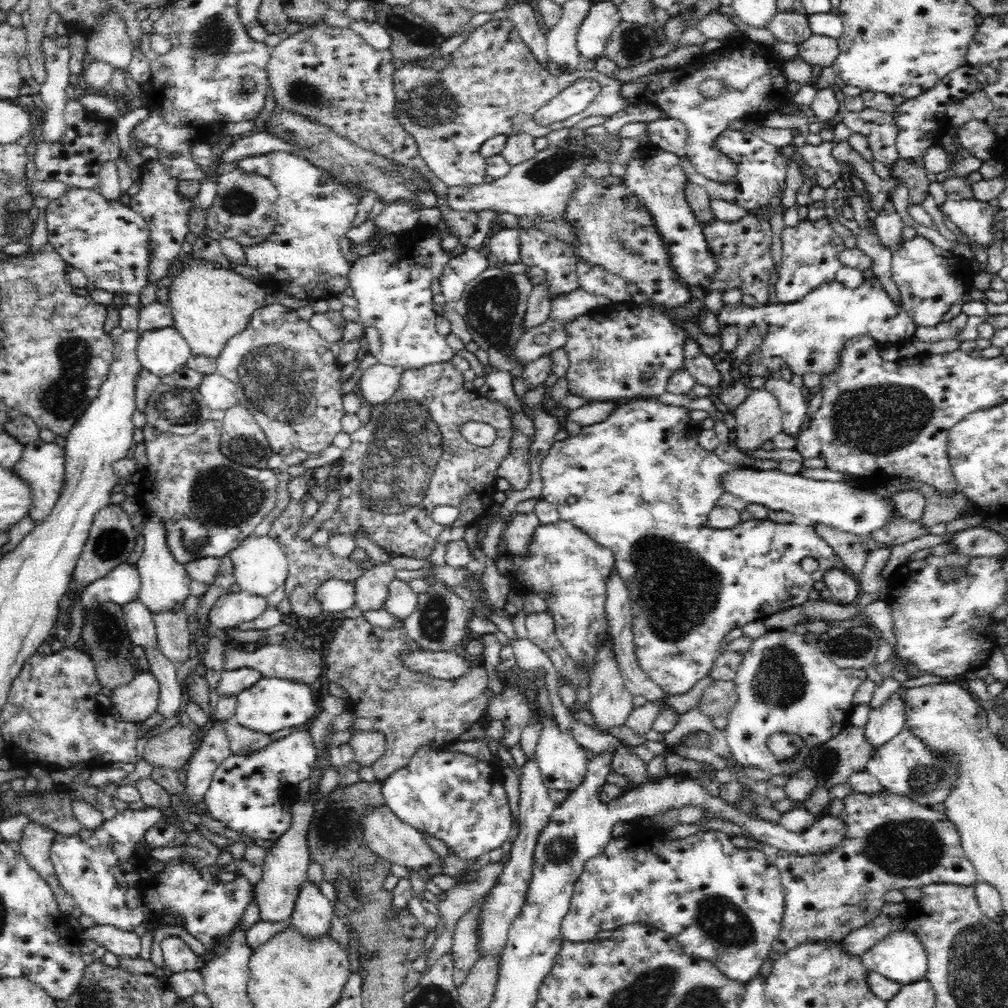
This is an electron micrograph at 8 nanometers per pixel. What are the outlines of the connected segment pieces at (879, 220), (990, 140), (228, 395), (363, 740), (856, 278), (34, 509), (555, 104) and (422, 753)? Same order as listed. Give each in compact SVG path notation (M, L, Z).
M888 200L882 211L873 213L872 220L878 239L886 249L894 252L903 246L902 230L905 226L892 202Z
M970 120L966 124L956 126L958 141L969 154L980 158L983 162L994 157L993 146L996 145L994 133L986 121Z
M212 373L203 376L198 390L212 410L228 410L238 405L236 385L221 374Z
M358 731L352 735L349 746L354 750L354 762L372 766L385 752L386 738L380 731Z
M828 217L811 222L806 219L792 228L783 227L783 256L780 262L778 282L774 284L779 303L790 304L800 300L812 290L825 283L840 283L846 288L858 288L865 282L862 271L845 266L839 260L840 252L846 249L844 238L832 228Z
M42 439L34 440L24 445L22 458L14 464L12 471L20 476L32 489L32 506L30 506L29 517L38 524L42 522L52 508L56 506L66 479L65 452L64 447L55 442L46 442Z
M580 79L568 86L548 100L540 110L534 114L534 119L542 126L551 125L571 118L585 110L585 107L598 96L599 82L592 79Z
M422 746L412 756L409 764L383 780L381 793L385 800L384 805L398 816L399 820L416 828L420 833L444 841L450 849L450 855L464 858L471 864L478 856L504 844L508 839L508 833L517 824L510 810L510 800L504 789L501 768L497 764L488 766L486 762L462 752L438 752L435 749Z

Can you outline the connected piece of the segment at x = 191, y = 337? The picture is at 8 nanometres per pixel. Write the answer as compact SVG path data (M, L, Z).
M190 258L182 265L182 272L172 278L172 285L168 288L168 306L174 317L173 328L186 340L194 356L217 358L228 340L247 328L257 308L279 303L296 310L309 305L308 300L298 300L282 290L267 294L263 284L254 284L232 270L214 268L206 260Z

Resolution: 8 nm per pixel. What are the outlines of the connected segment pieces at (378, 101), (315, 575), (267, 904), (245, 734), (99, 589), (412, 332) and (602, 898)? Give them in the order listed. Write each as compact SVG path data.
M322 23L304 27L282 39L272 48L266 70L277 106L330 128L355 146L386 160L409 166L422 174L440 197L437 208L450 229L450 235L458 237L458 250L480 249L490 238L491 226L499 212L466 212L449 208L449 186L428 168L420 155L416 139L406 132L395 116L396 95L392 82L396 70L394 59L390 49L379 51L372 48L350 27Z
M302 477L291 479L287 488L290 502L280 516L273 521L267 535L279 542L288 561L288 574L285 580L284 592L285 598L291 602L292 611L296 616L313 619L320 616L323 611L322 605L316 599L318 586L332 579L353 582L359 576L362 576L365 570L360 567L360 561L352 560L350 557L341 558L332 555L328 545L315 546L310 543L310 539L296 536L298 530L301 529L300 520L302 520L302 514L304 514L304 501L302 501L302 498L307 492L307 487L308 482Z
M320 790L311 801L305 803L300 799L293 804L290 828L275 840L270 850L266 851L264 863L261 865L262 879L254 886L256 903L260 907L260 919L264 922L289 921L291 918L300 888L307 880L306 872L311 862L307 833L314 818L314 803L319 794Z
M234 721L227 722L224 729L230 740L231 754L234 755L249 756L272 742L270 735L244 728Z
M118 564L106 576L94 580L84 588L80 601L83 614L98 604L110 602L122 606L138 599L140 584L141 578L136 564Z
M420 223L414 230L408 230L408 232L404 232L404 234L393 234L394 235L394 244L392 244L392 248L384 248L384 250L376 250L368 254L368 256L358 257L354 262L351 263L351 272L349 275L349 286L353 289L353 296L357 300L357 310L360 315L360 320L364 327L374 327L378 329L378 333L380 334L380 339L382 342L382 349L379 353L375 354L378 363L387 364L393 367L397 367L399 370L403 370L404 368L418 368L425 366L426 364L438 363L449 361L455 354L454 350L447 344L447 339L444 335L438 334L436 332L436 315L437 312L434 311L432 304L434 304L434 300L432 296L432 288L430 285L433 280L441 278L445 267L453 260L455 254L458 254L457 251L444 250L442 248L442 239L440 238L440 234L437 232L436 227L432 226L423 226Z
M707 831L697 832L686 838L668 840L662 836L656 836L651 840L641 840L632 832L625 836L612 837L610 842L604 847L604 850L586 861L584 870L578 876L575 882L574 894L570 902L570 910L564 916L561 922L561 933L565 940L570 942L586 942L595 940L595 934L601 930L616 930L616 928L626 924L636 924L636 922L644 922L645 925L656 926L672 936L676 936L678 944L682 947L683 952L690 957L703 959L712 962L718 970L732 980L737 980L741 983L747 983L752 980L755 975L759 975L759 970L762 968L765 960L769 958L772 944L781 929L783 921L783 912L785 907L785 896L780 882L780 871L774 864L770 863L766 853L758 849L738 848L731 841L731 836L724 832Z

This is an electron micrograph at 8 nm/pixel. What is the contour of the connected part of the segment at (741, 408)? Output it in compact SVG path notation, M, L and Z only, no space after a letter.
M766 387L752 389L734 411L736 448L752 452L781 432L782 411L774 393Z

